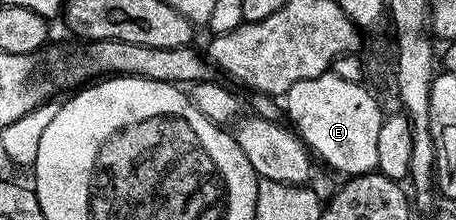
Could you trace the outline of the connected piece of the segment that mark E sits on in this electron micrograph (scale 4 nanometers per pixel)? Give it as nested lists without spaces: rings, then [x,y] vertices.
[[[328,73],[309,77],[309,81],[297,81],[281,99],[285,115],[291,118],[290,126],[307,150],[318,162],[320,159],[325,166],[340,171],[343,177],[369,175],[377,168],[377,137],[385,111],[365,88],[363,83],[345,81]]]

